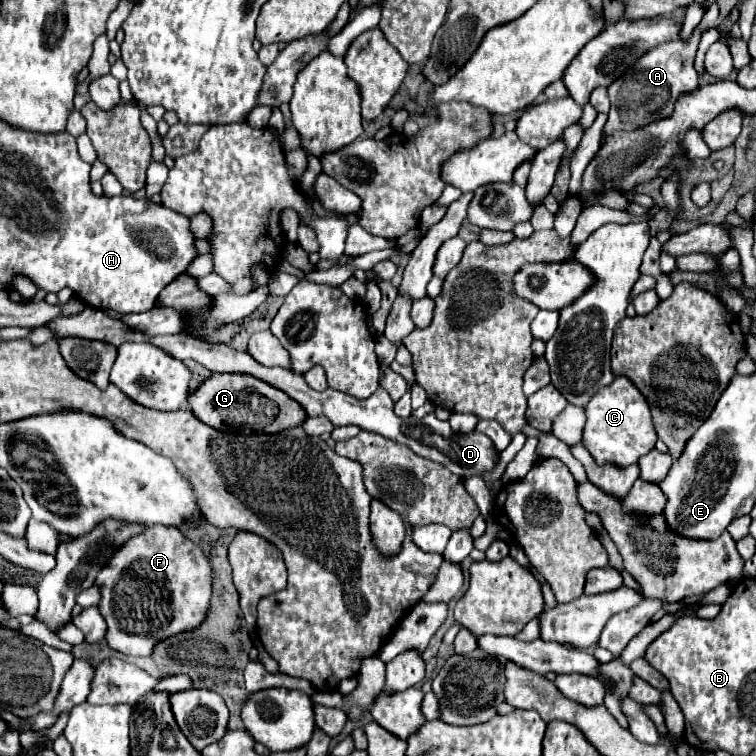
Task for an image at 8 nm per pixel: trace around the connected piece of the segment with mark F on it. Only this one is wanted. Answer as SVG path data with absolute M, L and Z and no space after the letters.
M153 525L147 527L139 537L133 537L127 541L127 545L121 545L115 551L115 557L111 557L109 565L99 571L99 577L95 577L93 585L99 585L101 601L99 601L99 613L107 621L107 645L123 655L131 657L147 657L153 653L153 647L183 631L193 631L199 625L203 625L207 613L209 613L209 601L211 601L211 579L213 569L205 553L191 543L179 529L167 527L167 525Z

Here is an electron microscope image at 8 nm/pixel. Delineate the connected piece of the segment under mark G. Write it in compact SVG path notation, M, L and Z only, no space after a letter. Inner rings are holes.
M221 373L207 377L189 395L189 405L195 417L205 425L219 431L239 431L239 433L279 433L289 427L297 427L307 417L303 407L297 405L283 391L241 373ZM275 409L275 411L273 411Z

